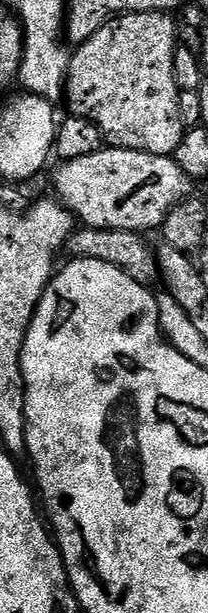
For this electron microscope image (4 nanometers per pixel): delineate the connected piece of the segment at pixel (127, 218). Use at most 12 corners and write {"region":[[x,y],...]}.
{"region":[[106,146],[60,164],[86,227],[156,232],[190,194],[176,158]]}

